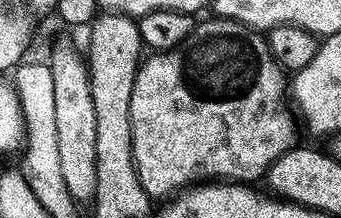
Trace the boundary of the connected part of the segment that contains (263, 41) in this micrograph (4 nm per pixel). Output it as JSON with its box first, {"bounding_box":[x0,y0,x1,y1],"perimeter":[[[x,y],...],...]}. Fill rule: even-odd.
{"bounding_box":[131,18,298,202],"perimeter":[[[212,18],[213,20],[205,20],[202,22],[194,23],[193,32],[190,36],[185,39],[178,48],[171,48],[167,52],[153,52],[149,57],[142,59],[138,70],[137,77],[135,78],[135,86],[133,87],[133,93],[131,94],[131,146],[133,147],[133,161],[135,162],[135,170],[139,174],[139,182],[143,186],[145,193],[149,195],[150,200],[154,202],[165,202],[170,198],[177,195],[178,192],[186,189],[192,188],[196,185],[203,184],[206,182],[257,182],[253,180],[260,181],[264,177],[265,173],[268,172],[269,168],[273,163],[275,163],[284,152],[290,152],[292,148],[298,143],[297,140],[297,124],[298,121],[295,119],[294,113],[292,111],[285,112],[285,100],[287,104],[287,76],[283,71],[280,64],[278,64],[277,59],[271,54],[269,49],[269,41],[260,31],[250,30],[245,27],[244,24],[240,24],[237,20],[222,20],[220,18]]]}

